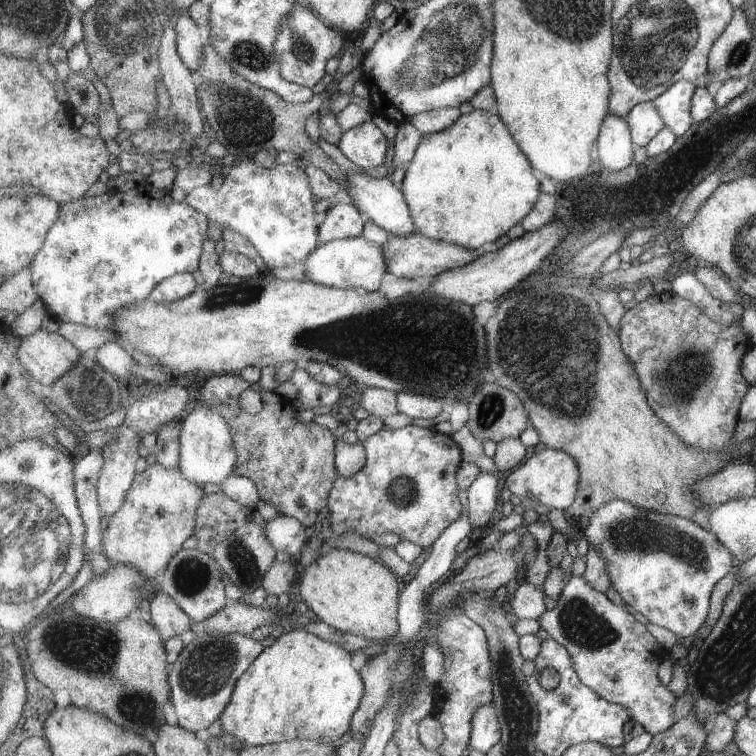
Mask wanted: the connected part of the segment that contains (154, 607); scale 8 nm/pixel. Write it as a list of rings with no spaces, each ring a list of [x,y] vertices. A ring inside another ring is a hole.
[[[163,590],[149,600],[151,618],[154,625],[165,638],[190,635],[192,618],[177,604],[177,601]]]

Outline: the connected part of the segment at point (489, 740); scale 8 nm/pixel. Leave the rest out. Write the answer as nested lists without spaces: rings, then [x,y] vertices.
[[[494,702],[478,708],[472,720],[470,749],[487,754],[502,739],[502,726]]]

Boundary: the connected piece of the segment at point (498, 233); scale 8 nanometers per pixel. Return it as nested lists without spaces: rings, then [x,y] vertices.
[[[475,108],[461,115],[451,128],[422,136],[414,157],[406,164],[401,184],[417,233],[434,241],[457,243],[476,251],[484,244],[499,240],[523,221],[541,196],[541,176],[513,138],[504,119],[498,113]]]

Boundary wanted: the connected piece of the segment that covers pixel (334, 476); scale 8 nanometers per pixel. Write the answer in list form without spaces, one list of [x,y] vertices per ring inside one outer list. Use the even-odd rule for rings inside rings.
[[[219,374],[205,381],[197,393],[201,405],[216,406],[219,414],[223,415],[232,427],[232,435],[236,451],[238,452],[237,468],[234,470],[240,477],[253,479],[260,490],[262,500],[275,506],[280,515],[300,520],[306,527],[318,527],[317,514],[328,506],[329,495],[334,482],[340,477],[340,471],[336,467],[336,440],[335,432],[315,424],[312,420],[308,423],[301,422],[297,416],[298,402],[286,399],[277,391],[269,391],[256,383],[247,382],[238,374]],[[247,388],[259,390],[265,399],[263,412],[252,415],[247,414],[239,406],[239,397]]]

